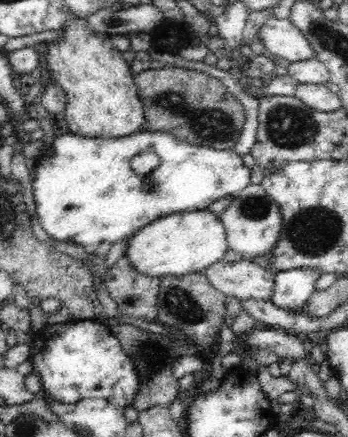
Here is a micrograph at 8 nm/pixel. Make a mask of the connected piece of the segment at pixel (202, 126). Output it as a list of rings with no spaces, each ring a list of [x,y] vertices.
[[[166,66],[163,69],[148,69],[138,73],[134,75],[134,82],[137,83],[138,95],[145,110],[142,131],[170,133],[180,141],[212,149],[230,149],[236,145],[245,123],[246,113],[244,107],[216,77],[210,77],[194,69]]]

